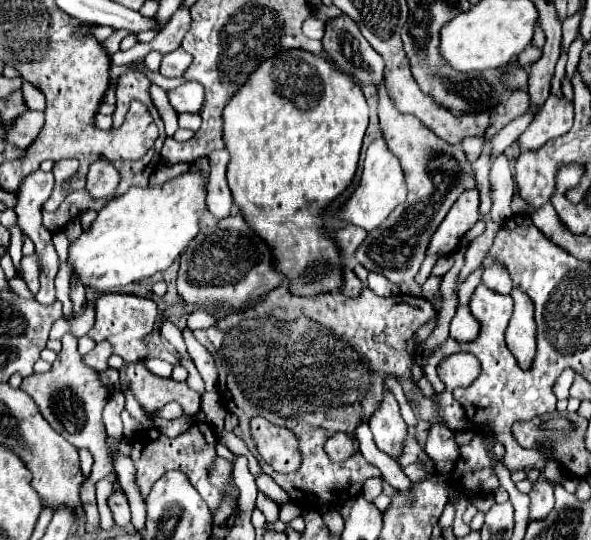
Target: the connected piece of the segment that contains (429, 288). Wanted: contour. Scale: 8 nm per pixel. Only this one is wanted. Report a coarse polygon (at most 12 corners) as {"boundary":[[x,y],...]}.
{"boundary":[[434,277],[422,285],[422,297],[432,305],[438,303],[442,277]]}

